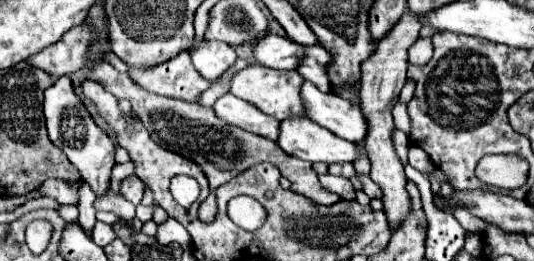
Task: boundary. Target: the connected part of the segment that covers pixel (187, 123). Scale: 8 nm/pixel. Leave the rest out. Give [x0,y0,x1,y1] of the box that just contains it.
[87,61,339,205]

